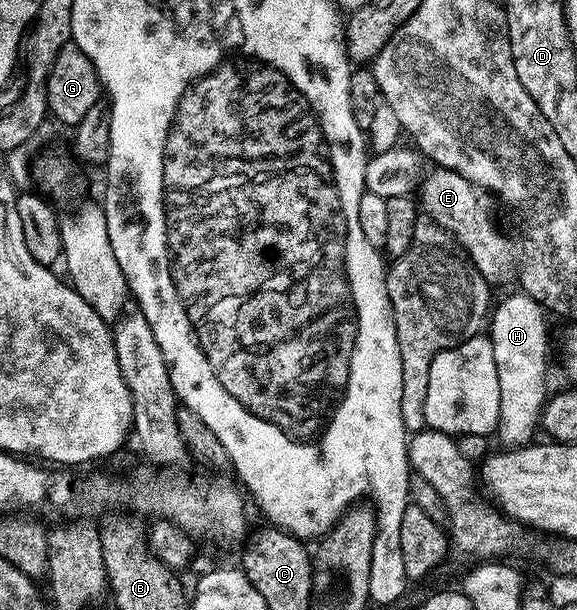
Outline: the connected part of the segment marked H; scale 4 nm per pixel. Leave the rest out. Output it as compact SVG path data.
M523 294L508 296L490 312L490 335L494 346L494 366L498 366L500 417L495 435L505 449L523 448L533 443L540 413L550 395L548 389L548 320L544 305Z

